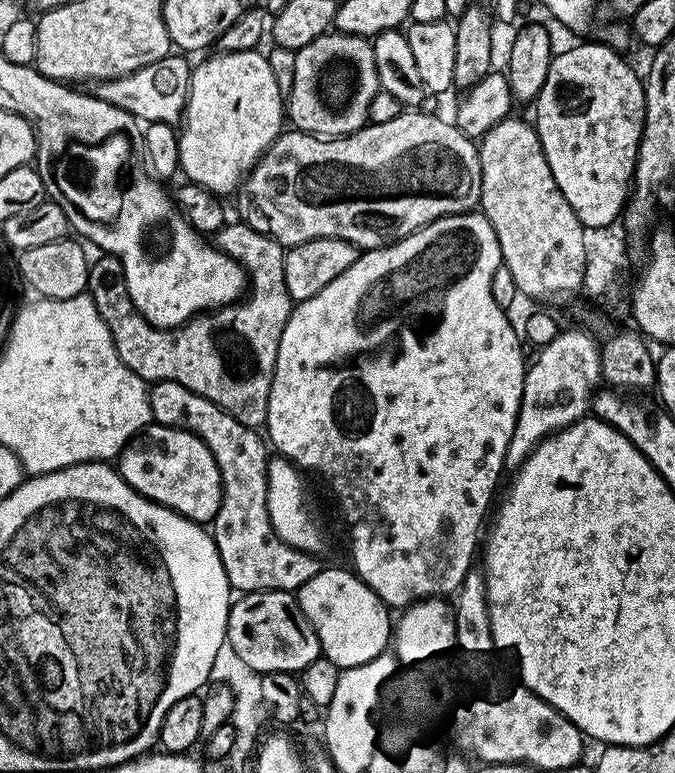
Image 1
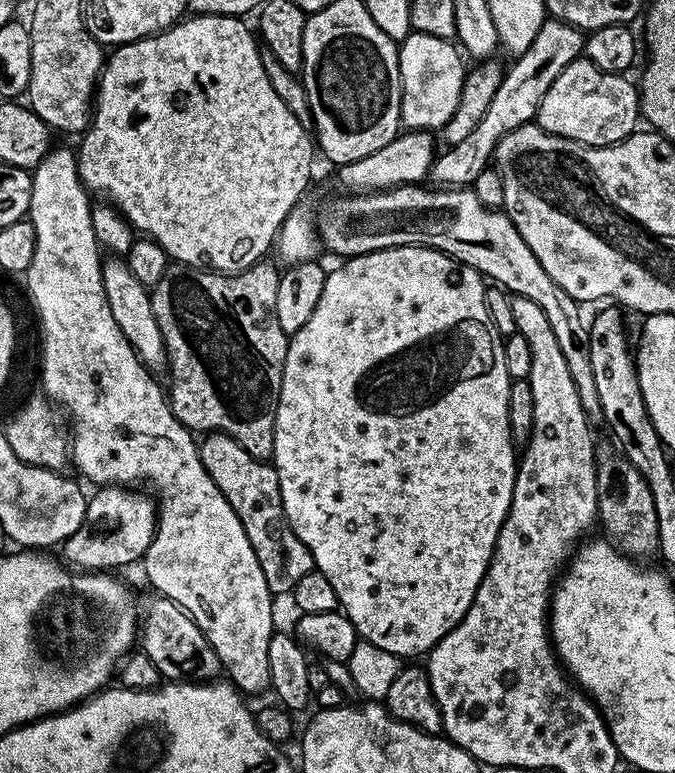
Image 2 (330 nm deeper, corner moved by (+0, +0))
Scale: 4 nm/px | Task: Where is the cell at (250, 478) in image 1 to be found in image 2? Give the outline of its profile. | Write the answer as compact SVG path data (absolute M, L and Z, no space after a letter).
M224 432L207 433L198 447L206 474L214 478L214 486L222 490L234 514L238 514L238 522L242 522L246 538L250 538L250 546L254 546L254 554L258 554L258 566L262 566L262 574L266 574L266 586L274 594L290 594L301 578L314 571L314 565L310 550L284 517L282 490L275 467L269 461L256 460Z

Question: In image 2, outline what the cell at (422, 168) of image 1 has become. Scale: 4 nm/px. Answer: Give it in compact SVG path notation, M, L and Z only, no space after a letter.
M423 183L400 184L396 188L386 188L375 192L359 194L340 194L328 200L314 216L314 232L319 243L324 244L340 258L361 256L367 252L377 252L383 248L401 248L407 244L415 244L422 248L437 248L447 256L453 256L464 264L469 264L475 272L495 282L509 294L522 298L530 298L530 302L538 302L550 318L550 326L554 330L554 338L558 338L558 346L562 346L562 358L566 358L566 366L570 366L570 378L574 378L574 386L578 386L578 402L582 402L582 410L590 418L600 416L598 389L594 386L594 370L590 370L590 338L588 324L580 321L581 305L566 290L562 290L542 270L542 262L534 258L534 250L522 242L522 234L512 225L508 213L503 210L489 208L471 187L450 188L447 186L427 186Z

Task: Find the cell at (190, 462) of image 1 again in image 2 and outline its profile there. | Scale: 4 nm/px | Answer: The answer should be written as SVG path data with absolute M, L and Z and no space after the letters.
M100 486L95 489L96 493L88 496L86 514L82 518L82 526L65 540L62 545L62 560L65 565L76 570L86 572L103 573L105 570L116 570L112 568L124 568L127 564L139 561L148 552L150 542L156 533L156 518L158 515L157 505L151 495L143 496L140 490L133 490L128 486Z

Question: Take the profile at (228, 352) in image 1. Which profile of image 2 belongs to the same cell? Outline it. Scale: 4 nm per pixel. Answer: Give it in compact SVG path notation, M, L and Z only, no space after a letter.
M261 262L251 264L244 272L213 272L207 268L189 268L186 264L169 263L168 269L160 275L160 280L150 290L152 305L154 306L154 318L158 318L158 330L162 332L164 345L168 351L168 367L166 376L172 381L166 384L166 395L172 412L182 422L184 427L196 434L207 434L209 432L224 432L242 446L256 460L271 461L274 450L274 422L278 410L278 398L282 386L282 374L286 362L286 350L290 339L289 333L278 326L278 314L276 313L276 291L280 281L281 269L275 263Z

